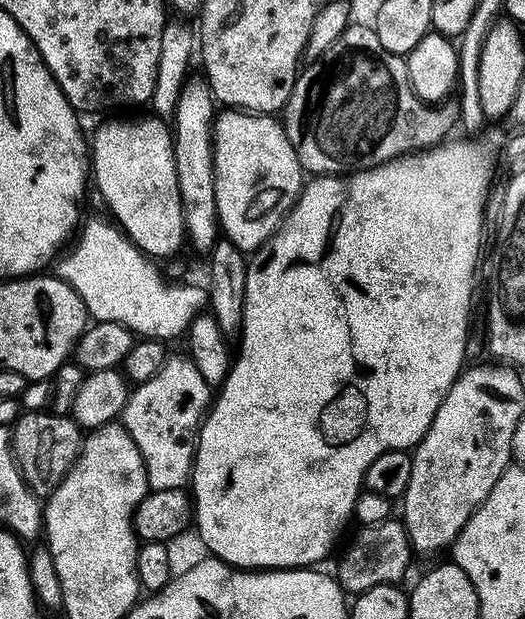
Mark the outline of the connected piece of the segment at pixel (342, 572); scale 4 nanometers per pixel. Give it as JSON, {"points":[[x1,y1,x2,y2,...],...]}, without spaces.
{"points":[[390,521,374,527,361,527,358,532,341,559,341,568,335,571,342,588,350,596,360,597,376,586,400,584,400,579,408,573,409,566,415,560,415,552,404,522]]}

